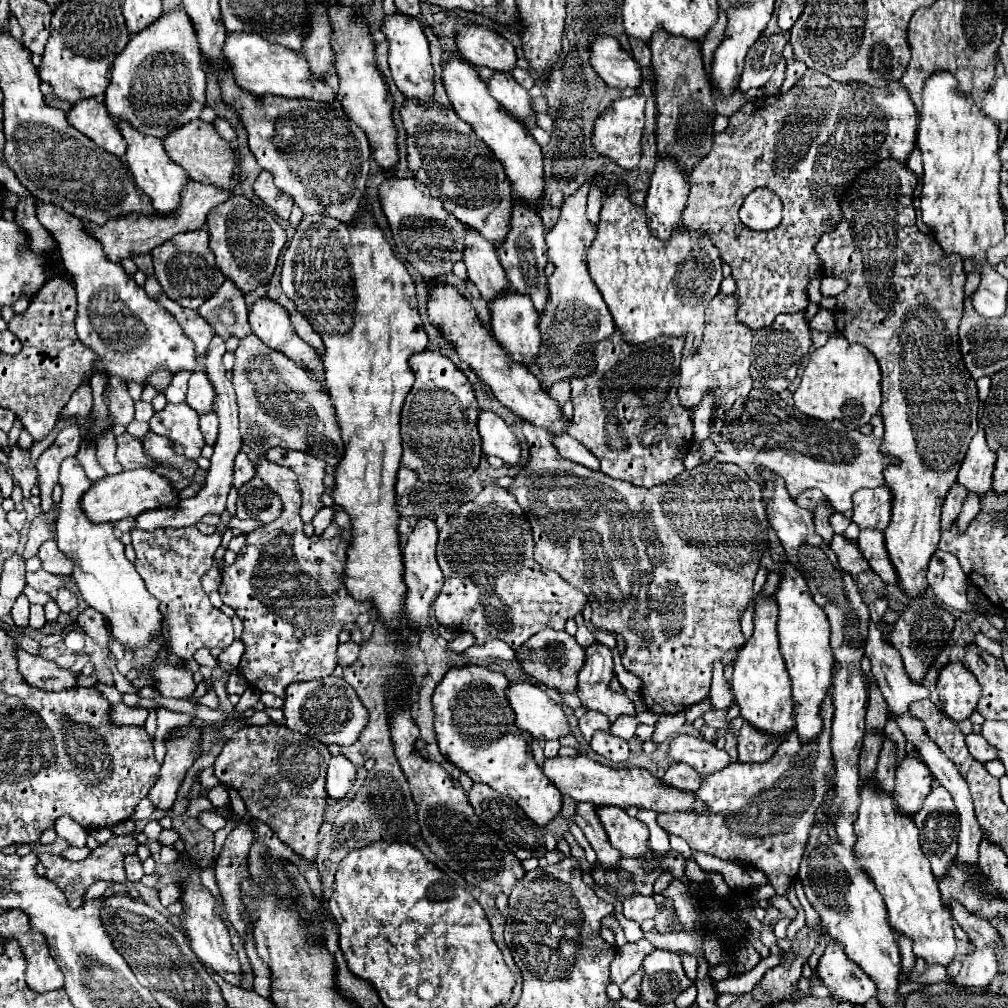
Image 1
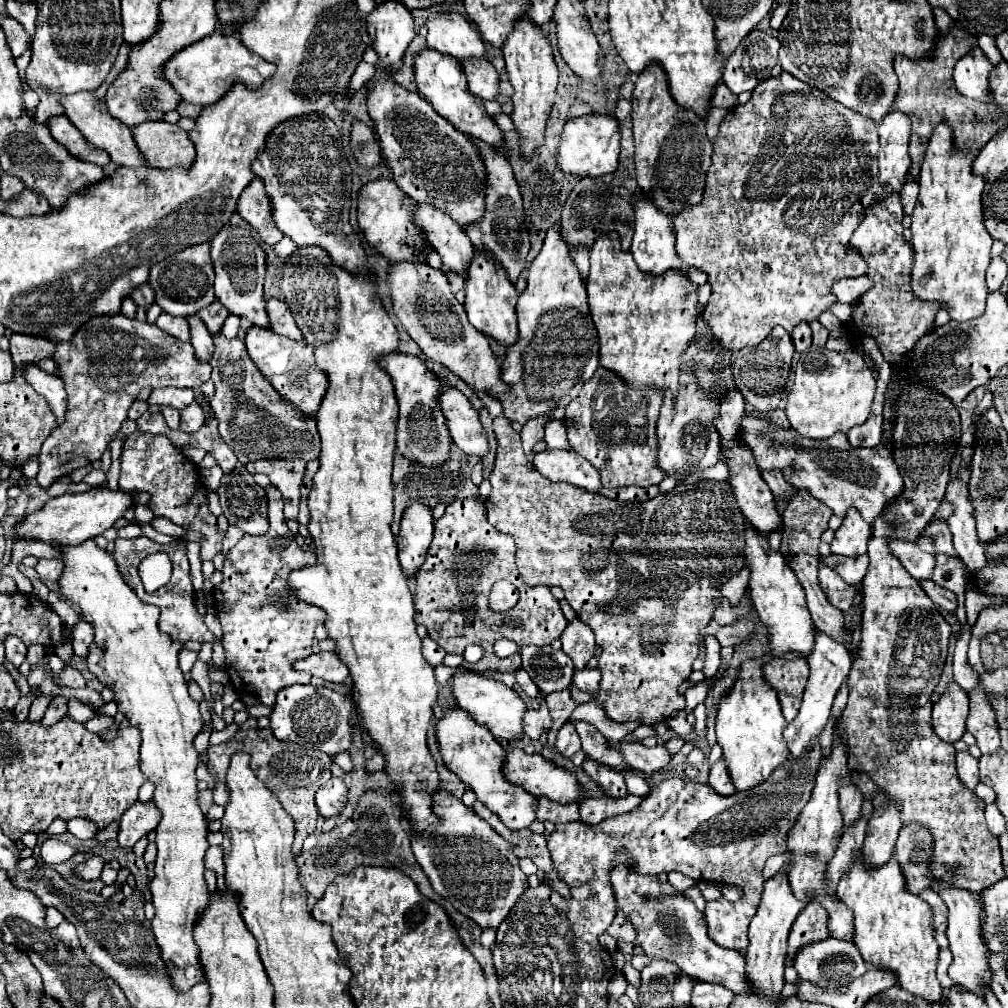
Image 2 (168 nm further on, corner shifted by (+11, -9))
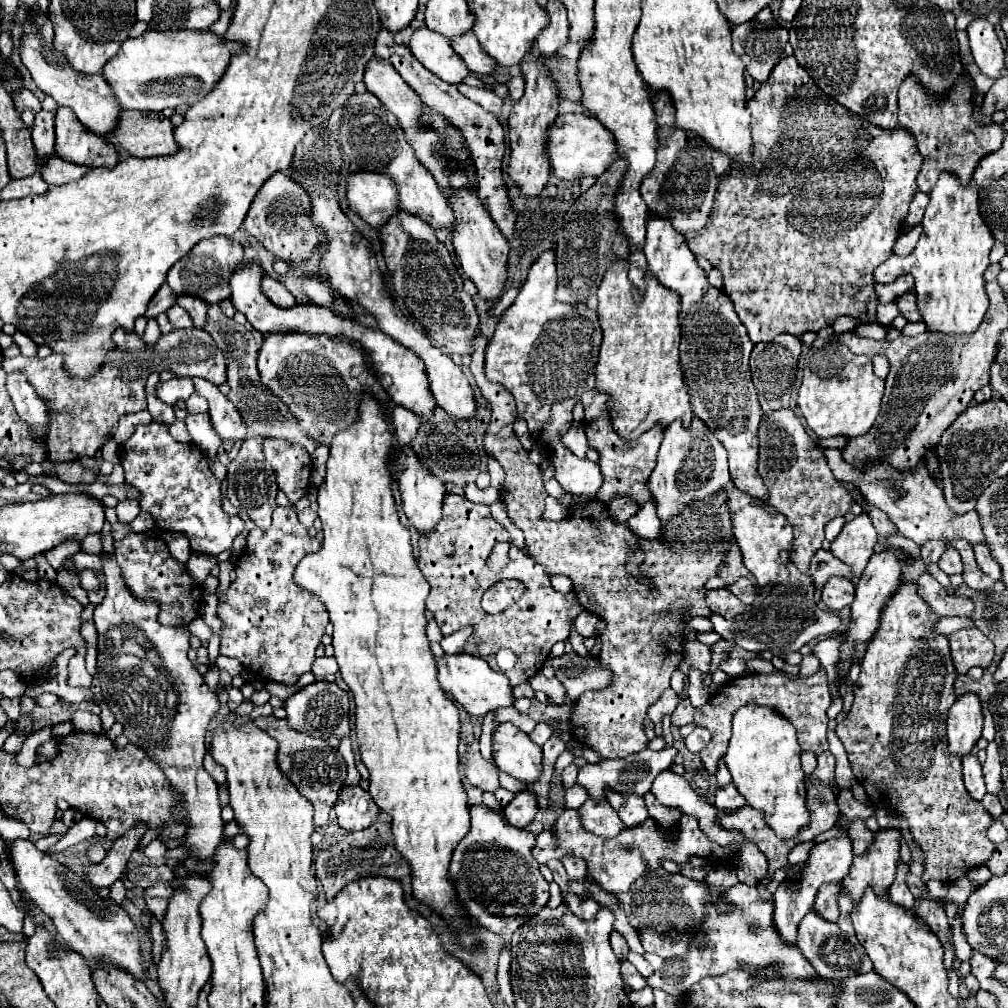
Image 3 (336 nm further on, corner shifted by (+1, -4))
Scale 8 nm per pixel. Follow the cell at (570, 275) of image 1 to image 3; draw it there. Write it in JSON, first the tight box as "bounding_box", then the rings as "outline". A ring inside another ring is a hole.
{"bounding_box":[485,252,601,496],"outline":[[[543,252],[531,266],[515,302],[505,310],[501,320],[497,322],[495,334],[485,350],[485,374],[489,380],[503,384],[517,402],[517,414],[529,426],[529,432],[535,442],[543,444],[548,457],[553,460],[557,482],[569,494],[587,494],[595,496],[601,488],[601,470],[597,463],[586,458],[580,459],[563,446],[561,436],[573,424],[573,408],[579,402],[585,390],[595,388],[595,362],[601,346],[601,326],[597,314],[587,310],[583,302],[563,304],[555,300],[557,288],[557,272],[555,272],[555,252]]]}

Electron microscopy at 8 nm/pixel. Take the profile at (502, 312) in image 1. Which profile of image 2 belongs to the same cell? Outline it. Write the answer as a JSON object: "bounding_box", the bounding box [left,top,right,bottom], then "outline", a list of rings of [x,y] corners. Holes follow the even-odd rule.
{"bounding_box":[465,251,519,345],"outline":[[[475,251],[475,257],[471,261],[469,273],[467,273],[467,295],[465,295],[465,311],[469,317],[469,323],[477,327],[477,331],[489,335],[499,345],[515,343],[519,339],[519,329],[515,323],[515,303],[517,303],[517,291],[513,283],[507,279],[507,273],[501,265],[491,259],[491,255]]]}

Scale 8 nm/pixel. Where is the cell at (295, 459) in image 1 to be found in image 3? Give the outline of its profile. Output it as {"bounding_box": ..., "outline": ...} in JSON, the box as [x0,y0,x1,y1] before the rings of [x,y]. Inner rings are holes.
{"bounding_box":[263,438,311,502],"outline":[[[281,438],[263,440],[265,460],[277,474],[277,486],[291,502],[297,502],[307,494],[311,458],[303,446],[281,442]]]}

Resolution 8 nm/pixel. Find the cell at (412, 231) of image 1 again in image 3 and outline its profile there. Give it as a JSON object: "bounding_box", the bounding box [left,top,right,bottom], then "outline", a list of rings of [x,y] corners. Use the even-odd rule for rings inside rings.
{"bounding_box":[345,172,399,228],"outline":[[[353,172],[345,178],[345,188],[349,208],[373,228],[383,226],[399,210],[397,190],[387,174]]]}

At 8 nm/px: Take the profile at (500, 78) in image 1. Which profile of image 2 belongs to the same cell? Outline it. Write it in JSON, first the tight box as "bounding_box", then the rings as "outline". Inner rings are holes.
{"bounding_box":[463,59,499,101],"outline":[[[475,59],[475,61],[463,61],[463,73],[467,75],[469,91],[483,99],[483,101],[495,101],[499,95],[499,75],[495,67],[487,59]]]}

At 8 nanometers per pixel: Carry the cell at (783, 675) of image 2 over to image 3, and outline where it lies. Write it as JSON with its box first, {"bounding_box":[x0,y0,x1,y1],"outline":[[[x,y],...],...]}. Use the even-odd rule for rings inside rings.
{"bounding_box":[671,668,831,774],"outline":[[[823,668],[815,676],[801,678],[801,680],[789,680],[781,672],[775,672],[775,674],[751,672],[747,676],[743,674],[743,676],[731,678],[729,682],[719,686],[717,692],[713,692],[701,708],[693,708],[691,700],[685,698],[677,704],[675,712],[671,714],[671,722],[675,728],[681,728],[685,724],[695,724],[695,726],[707,728],[711,732],[711,742],[705,746],[705,750],[699,752],[705,772],[717,774],[717,764],[727,752],[731,718],[741,706],[745,706],[749,702],[755,702],[757,706],[769,706],[777,714],[787,718],[797,730],[797,740],[799,740],[801,752],[813,752],[815,756],[819,756],[829,748],[829,744],[827,744],[827,722],[829,722],[827,708],[831,706],[831,696],[829,696],[829,688],[827,688],[827,674]]]}

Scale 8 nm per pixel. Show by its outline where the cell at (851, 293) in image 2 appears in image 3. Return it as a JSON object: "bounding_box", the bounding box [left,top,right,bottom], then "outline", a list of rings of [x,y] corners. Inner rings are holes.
{"bounding_box":[875,172,995,336],"outline":[[[943,172],[929,194],[929,206],[923,216],[923,234],[915,246],[915,250],[909,256],[900,257],[892,254],[887,262],[883,262],[875,270],[875,282],[887,284],[901,276],[901,268],[905,274],[911,274],[915,278],[915,292],[917,292],[917,308],[921,314],[921,322],[927,326],[927,332],[943,332],[943,334],[957,334],[957,336],[969,336],[977,330],[977,326],[983,322],[983,316],[987,312],[987,294],[985,294],[985,280],[983,272],[989,266],[989,252],[995,242],[989,226],[983,222],[979,214],[977,204],[977,186],[961,186],[959,178]]]}

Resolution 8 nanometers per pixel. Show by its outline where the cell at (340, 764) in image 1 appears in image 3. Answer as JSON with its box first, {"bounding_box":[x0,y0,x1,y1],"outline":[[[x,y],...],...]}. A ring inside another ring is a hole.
{"bounding_box":[335,786,379,832],"outline":[[[353,786],[341,790],[335,804],[335,812],[341,828],[345,828],[347,832],[359,832],[369,828],[377,820],[379,808],[369,792],[359,786]]]}

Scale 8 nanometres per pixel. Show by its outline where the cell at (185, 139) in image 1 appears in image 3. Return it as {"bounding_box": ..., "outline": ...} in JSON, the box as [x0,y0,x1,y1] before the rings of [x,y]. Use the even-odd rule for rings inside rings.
{"bounding_box":[107,110,177,158],"outline":[[[123,110],[119,124],[107,134],[113,146],[125,148],[131,156],[151,158],[177,152],[173,126],[161,112]]]}

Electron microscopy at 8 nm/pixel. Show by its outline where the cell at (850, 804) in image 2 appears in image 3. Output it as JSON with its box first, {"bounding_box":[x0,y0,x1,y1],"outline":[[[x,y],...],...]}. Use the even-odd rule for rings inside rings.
{"bounding_box":[849,820,873,856],"outline":[[[853,820],[851,826],[849,826],[849,836],[853,840],[853,854],[855,856],[861,856],[869,850],[869,846],[873,844],[873,834],[865,828],[863,820]]]}

